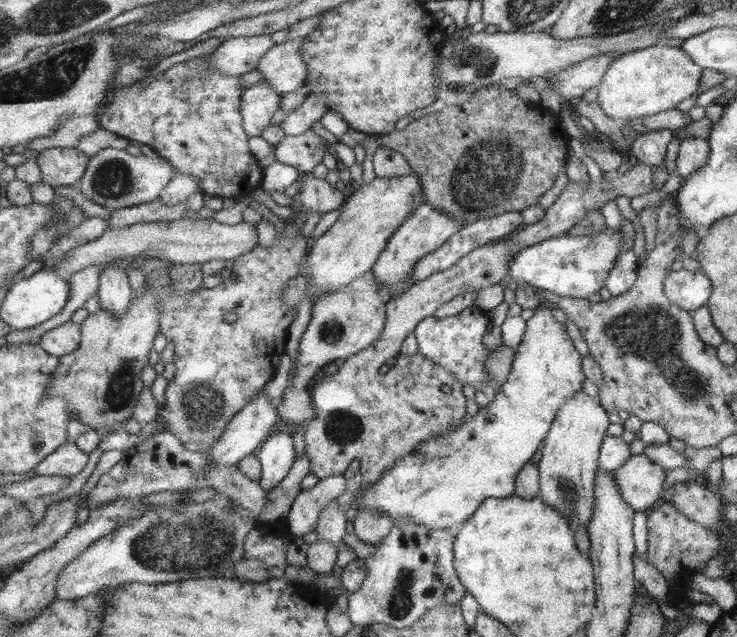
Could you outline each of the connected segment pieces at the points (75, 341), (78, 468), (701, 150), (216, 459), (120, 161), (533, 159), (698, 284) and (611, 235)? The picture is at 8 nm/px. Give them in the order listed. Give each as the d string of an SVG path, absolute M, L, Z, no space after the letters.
M68 322L51 332L48 332L40 344L50 354L65 357L80 348L83 342L83 326L76 322Z
M66 442L60 449L54 451L39 468L38 475L62 476L72 478L86 469L90 462L90 454L74 442Z
M702 137L685 138L680 142L675 172L682 177L690 176L692 172L706 166L708 156L710 156L708 139Z
M262 390L258 397L254 398L241 413L233 418L229 428L226 429L226 434L222 435L218 444L206 452L210 456L210 462L218 464L218 466L237 466L244 458L252 456L277 430L278 415L278 408L272 406L265 390Z
M105 148L98 156L91 157L91 163L80 182L80 190L88 199L114 209L130 209L145 203L158 201L174 178L181 174L174 163L164 157L152 158L144 154L134 156L128 150Z
M482 87L480 90L476 90L470 96L470 100L464 102L462 106L447 105L441 111L430 113L425 117L412 121L405 129L396 129L387 135L374 134L374 137L382 147L394 148L394 150L398 150L404 156L408 157L415 172L418 172L422 176L422 182L425 183L424 188L427 200L438 209L442 209L443 212L448 212L451 216L455 216L455 218L461 220L463 225L480 221L482 218L492 218L503 213L521 211L528 206L538 205L540 196L544 195L545 192L548 192L553 187L558 176L558 171L568 158L570 138L561 125L559 114L552 112L548 108L544 109L540 104L526 104L517 94L507 93L502 87Z
M670 270L664 279L663 290L670 302L691 314L708 302L712 284L702 272Z
M607 228L603 232L582 237L560 235L556 238L547 238L545 241L526 246L526 249L520 250L511 259L507 280L522 280L526 284L535 287L536 290L544 289L563 297L588 299L591 294L600 292L600 289L604 286L604 279L608 277L608 272L614 267L622 243L624 243L624 238L619 232L621 232L621 228L618 231Z

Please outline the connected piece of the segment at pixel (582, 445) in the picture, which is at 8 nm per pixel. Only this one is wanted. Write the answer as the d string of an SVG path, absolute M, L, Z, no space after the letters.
M584 392L572 396L558 408L556 418L544 438L539 469L540 488L537 496L558 510L574 532L576 528L588 530L594 514L594 478L599 472L599 452L602 439L610 426L608 414L597 400Z

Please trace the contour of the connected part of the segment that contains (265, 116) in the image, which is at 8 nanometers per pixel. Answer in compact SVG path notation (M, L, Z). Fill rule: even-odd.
M258 69L246 73L244 81L248 85L242 104L244 127L251 137L262 136L266 128L272 126L276 112L282 110L284 93L278 91Z

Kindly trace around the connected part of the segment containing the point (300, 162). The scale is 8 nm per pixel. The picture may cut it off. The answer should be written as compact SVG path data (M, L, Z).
M310 129L301 135L289 134L274 150L278 161L297 166L303 173L312 173L318 164L322 164L322 158L330 148L324 136Z

